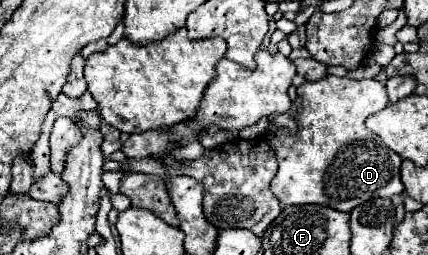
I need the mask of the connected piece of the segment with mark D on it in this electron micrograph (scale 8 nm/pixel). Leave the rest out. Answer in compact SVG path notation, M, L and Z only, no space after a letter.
M327 75L315 83L305 81L297 87L297 133L277 133L271 137L271 145L277 153L279 171L271 183L271 191L283 205L327 205L339 211L353 211L357 205L371 197L393 197L403 193L403 183L399 177L401 157L383 145L383 141L367 131L365 119L371 113L385 109L389 103L385 85L377 79L351 79Z

